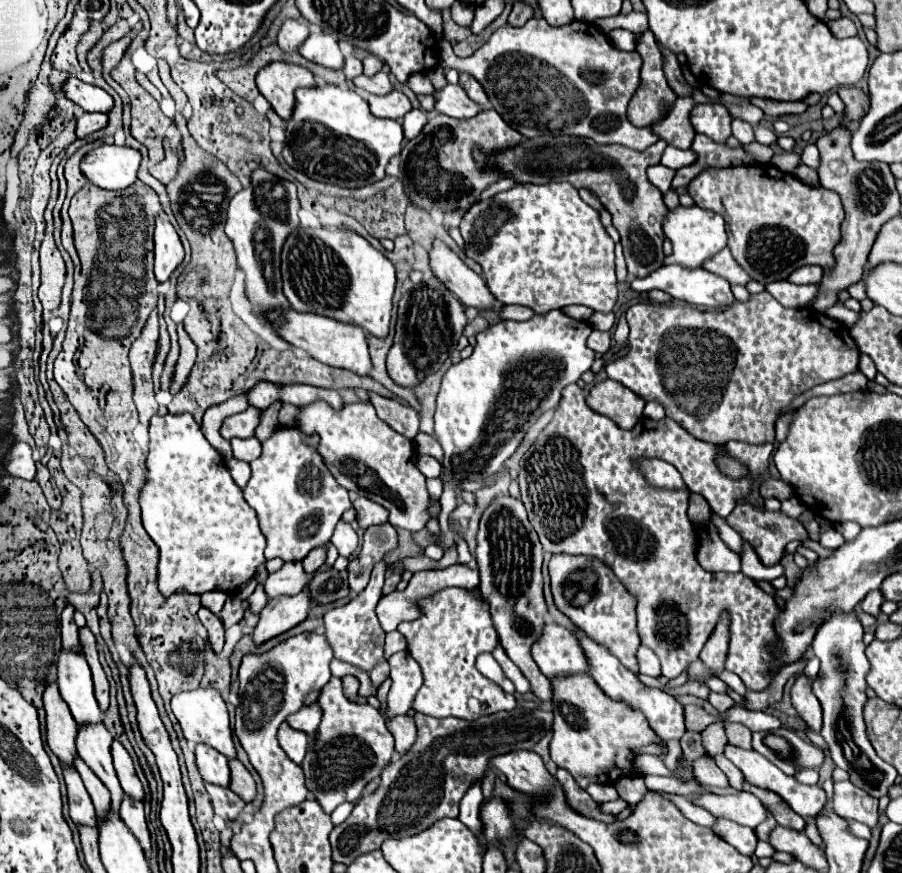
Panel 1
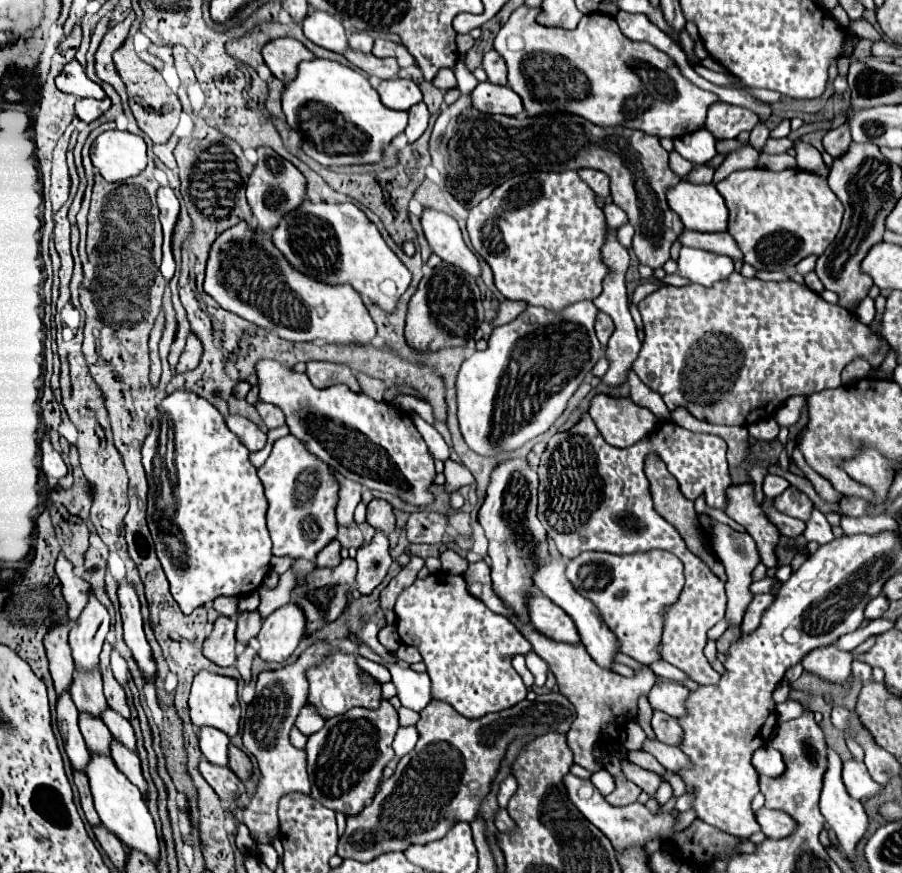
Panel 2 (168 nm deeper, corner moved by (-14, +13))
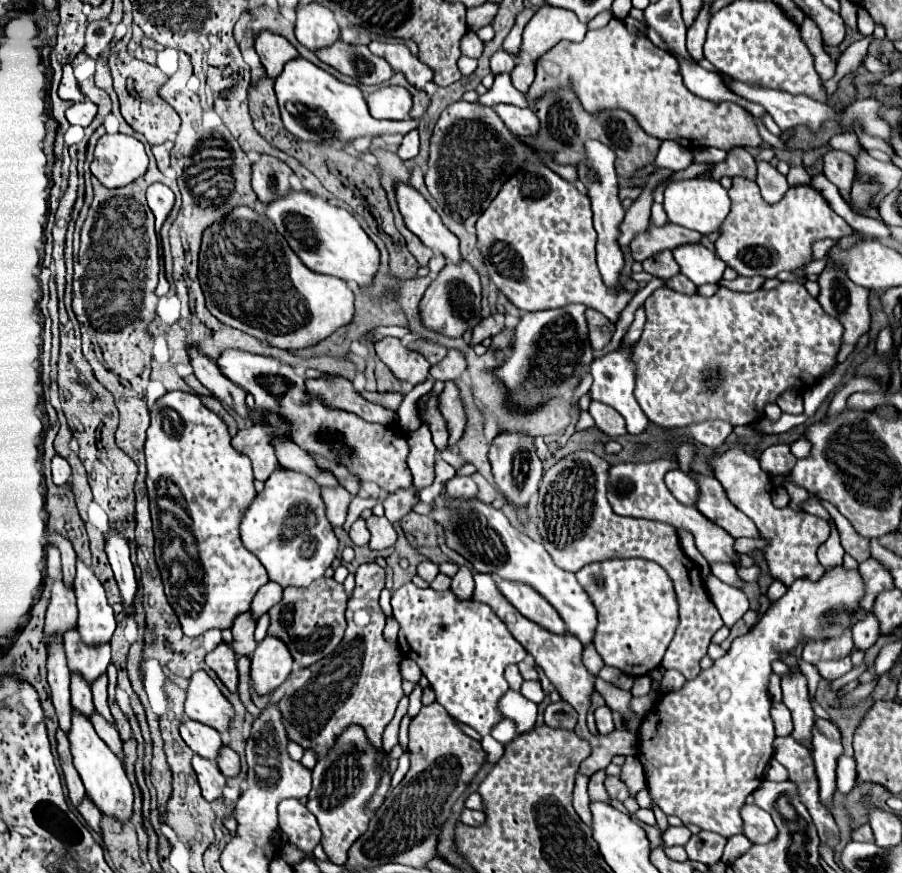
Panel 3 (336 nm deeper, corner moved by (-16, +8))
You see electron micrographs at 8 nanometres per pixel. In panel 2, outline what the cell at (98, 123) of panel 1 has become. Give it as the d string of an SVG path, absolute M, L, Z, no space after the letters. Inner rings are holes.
M108 97L102 99L102 101L98 101L98 99L78 99L78 103L76 103L76 115L86 123L96 121L108 109L110 109L110 99Z

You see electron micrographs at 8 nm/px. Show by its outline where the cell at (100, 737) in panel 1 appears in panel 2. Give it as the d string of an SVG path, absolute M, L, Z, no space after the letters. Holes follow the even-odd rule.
M98 669L94 673L74 671L74 683L70 693L78 713L90 713L92 717L100 719L102 709L108 709L106 697L102 693L102 677Z

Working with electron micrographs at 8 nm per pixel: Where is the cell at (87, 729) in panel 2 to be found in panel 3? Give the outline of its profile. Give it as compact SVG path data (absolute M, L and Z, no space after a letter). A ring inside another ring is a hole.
M72 674L70 676L70 696L72 696L72 706L90 716L94 712L94 704L92 704L92 692L90 692L90 684L84 682L84 678L80 678L80 674Z

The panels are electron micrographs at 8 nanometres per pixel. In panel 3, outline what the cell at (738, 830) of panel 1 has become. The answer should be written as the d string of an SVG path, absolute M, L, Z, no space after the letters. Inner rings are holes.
M844 566L826 572L818 582L796 580L788 592L774 602L766 614L760 618L758 626L746 636L734 640L728 654L712 664L712 668L702 670L698 678L688 680L680 690L666 692L652 708L650 714L658 718L656 726L638 728L638 760L644 766L646 788L650 792L652 804L656 804L666 816L678 816L684 824L696 824L702 830L716 832L724 838L742 834L740 808L748 794L752 794L764 776L764 768L774 756L774 722L770 718L770 694L768 676L772 674L772 660L780 654L792 652L798 640L830 638L842 634L854 618L854 610L860 608L860 598L864 594L862 578L856 570L846 570Z

